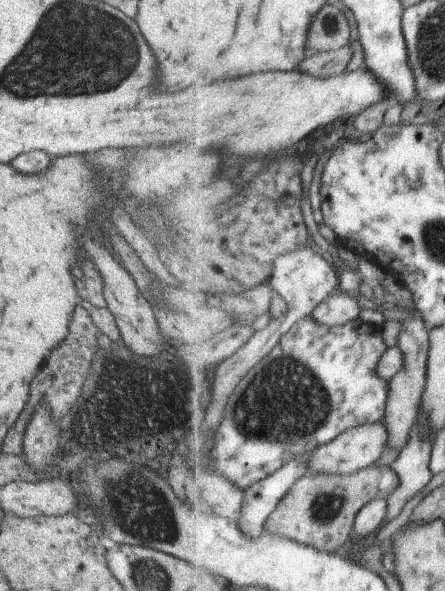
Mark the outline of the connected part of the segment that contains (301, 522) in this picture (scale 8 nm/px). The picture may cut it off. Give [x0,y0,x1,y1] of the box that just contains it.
[266,471,376,552]

